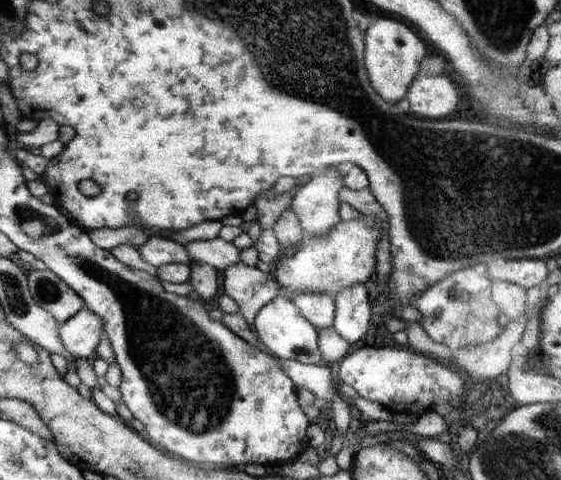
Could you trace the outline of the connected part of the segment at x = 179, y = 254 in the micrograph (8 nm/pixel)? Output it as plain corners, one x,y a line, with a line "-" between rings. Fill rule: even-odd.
150,237
143,246
137,248
143,262
158,267
162,264
180,263
186,266
191,264
184,246
174,243
169,239

